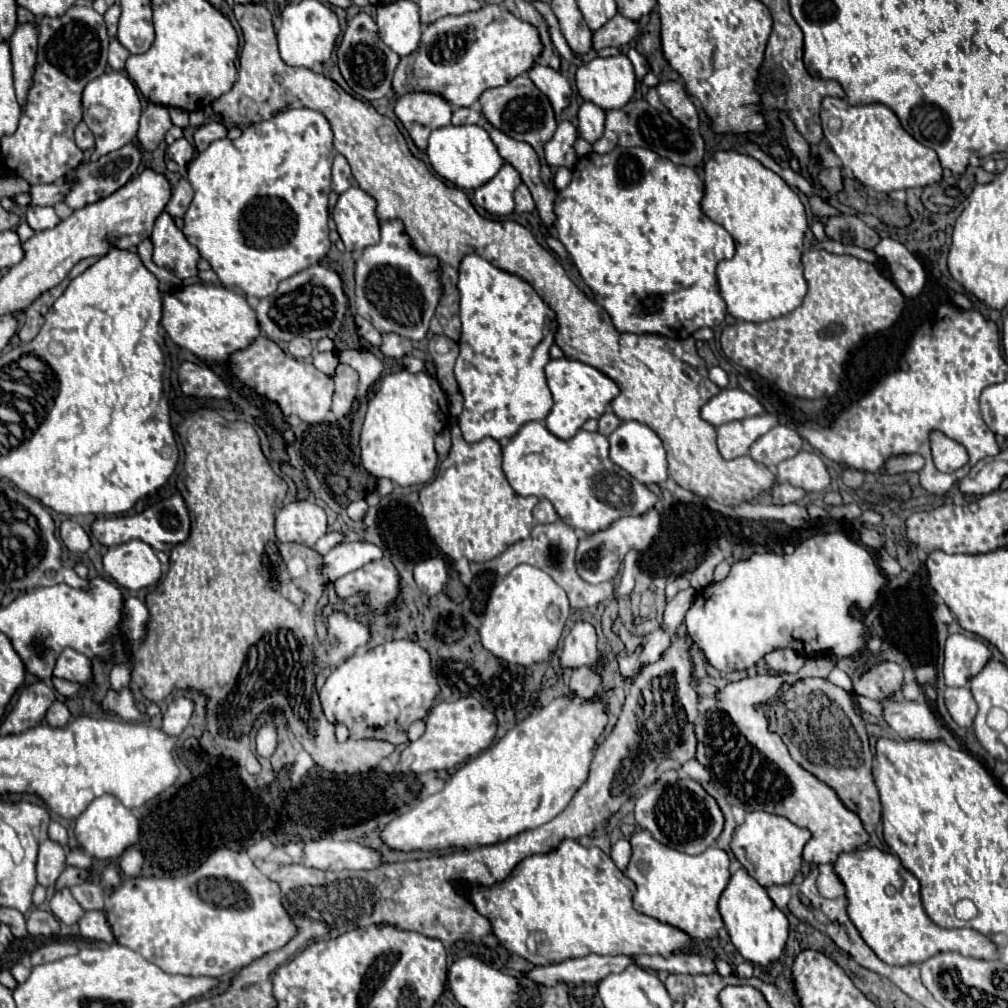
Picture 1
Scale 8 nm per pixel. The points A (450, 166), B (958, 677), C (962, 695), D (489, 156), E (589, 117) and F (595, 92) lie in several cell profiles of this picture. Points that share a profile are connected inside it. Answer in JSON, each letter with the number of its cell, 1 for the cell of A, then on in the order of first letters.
{"A":1,"B":2,"C":3,"D":1,"E":4,"F":5}

